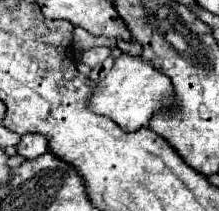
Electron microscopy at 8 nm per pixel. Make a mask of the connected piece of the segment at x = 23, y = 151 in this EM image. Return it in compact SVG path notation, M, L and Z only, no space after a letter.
M24 134L20 144L16 146L16 154L30 160L48 152L48 140L40 134Z

